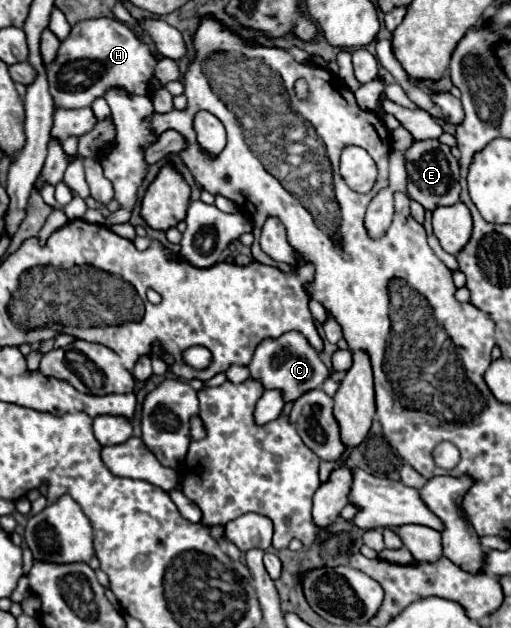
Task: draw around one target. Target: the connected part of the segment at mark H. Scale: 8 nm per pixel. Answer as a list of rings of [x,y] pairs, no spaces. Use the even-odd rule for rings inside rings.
[[[106,16],[82,20],[60,44],[58,58],[52,66],[52,98],[60,108],[86,108],[110,88],[122,88],[128,96],[152,96],[150,80],[154,68],[156,58],[152,46],[142,42],[124,22]]]

